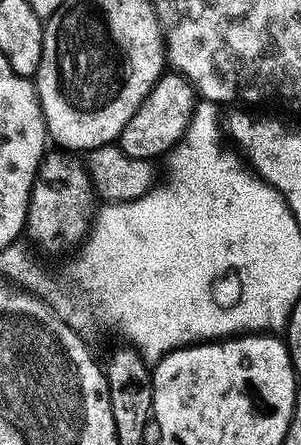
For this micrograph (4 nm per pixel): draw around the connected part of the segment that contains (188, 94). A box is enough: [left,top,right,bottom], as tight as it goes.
[118,73,198,160]

